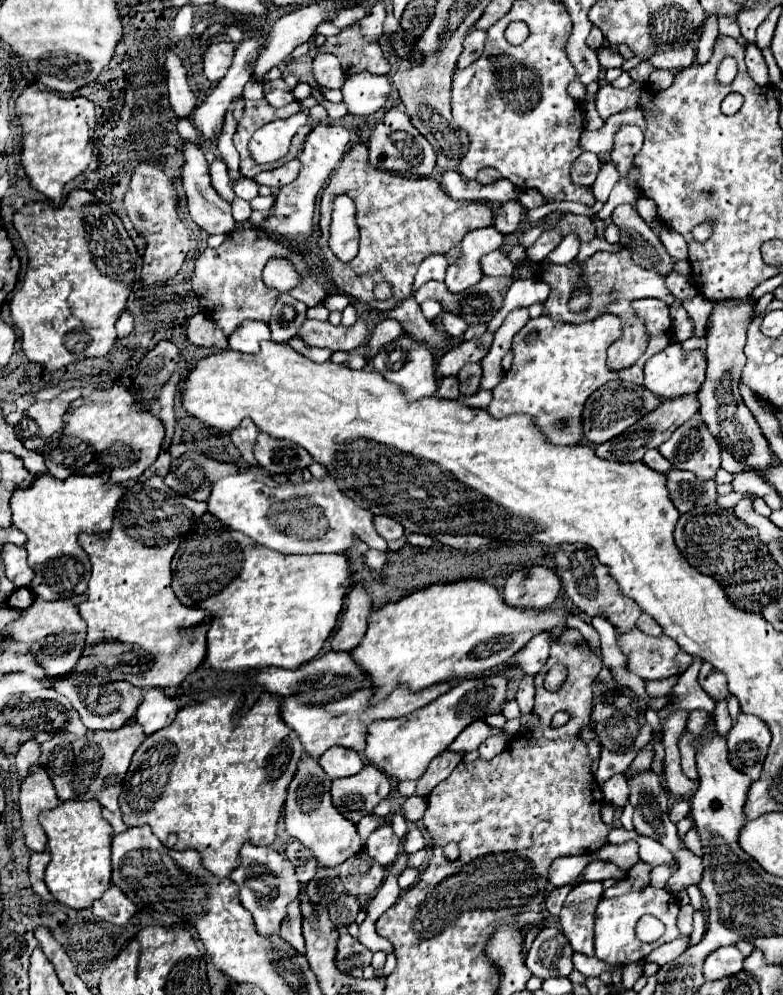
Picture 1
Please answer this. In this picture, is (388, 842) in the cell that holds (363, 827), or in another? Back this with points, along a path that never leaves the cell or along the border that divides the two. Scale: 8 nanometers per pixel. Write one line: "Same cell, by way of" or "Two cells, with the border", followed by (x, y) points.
Two cells, with the border (366, 842), (371, 833), (383, 823), (384, 818)

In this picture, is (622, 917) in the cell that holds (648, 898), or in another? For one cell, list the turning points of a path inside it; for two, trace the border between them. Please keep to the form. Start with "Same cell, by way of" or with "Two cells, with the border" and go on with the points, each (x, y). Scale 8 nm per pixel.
Same cell, by way of (631, 909)

